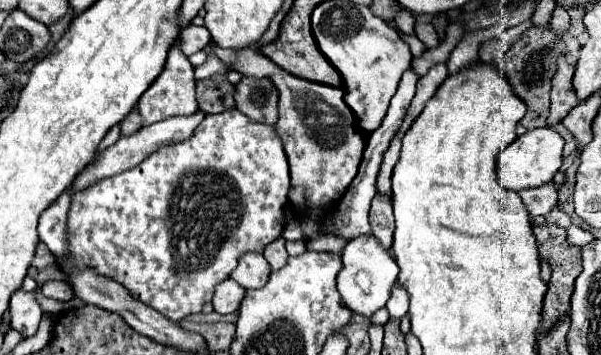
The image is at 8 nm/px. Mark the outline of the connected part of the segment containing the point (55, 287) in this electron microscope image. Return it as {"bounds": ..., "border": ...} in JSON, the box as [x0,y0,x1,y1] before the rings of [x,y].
{"bounds":[40,281,72,301],"border":[[[46,281],[40,291],[46,295],[46,297],[52,297],[52,299],[58,299],[58,301],[68,301],[72,299],[72,289],[66,281]]]}

